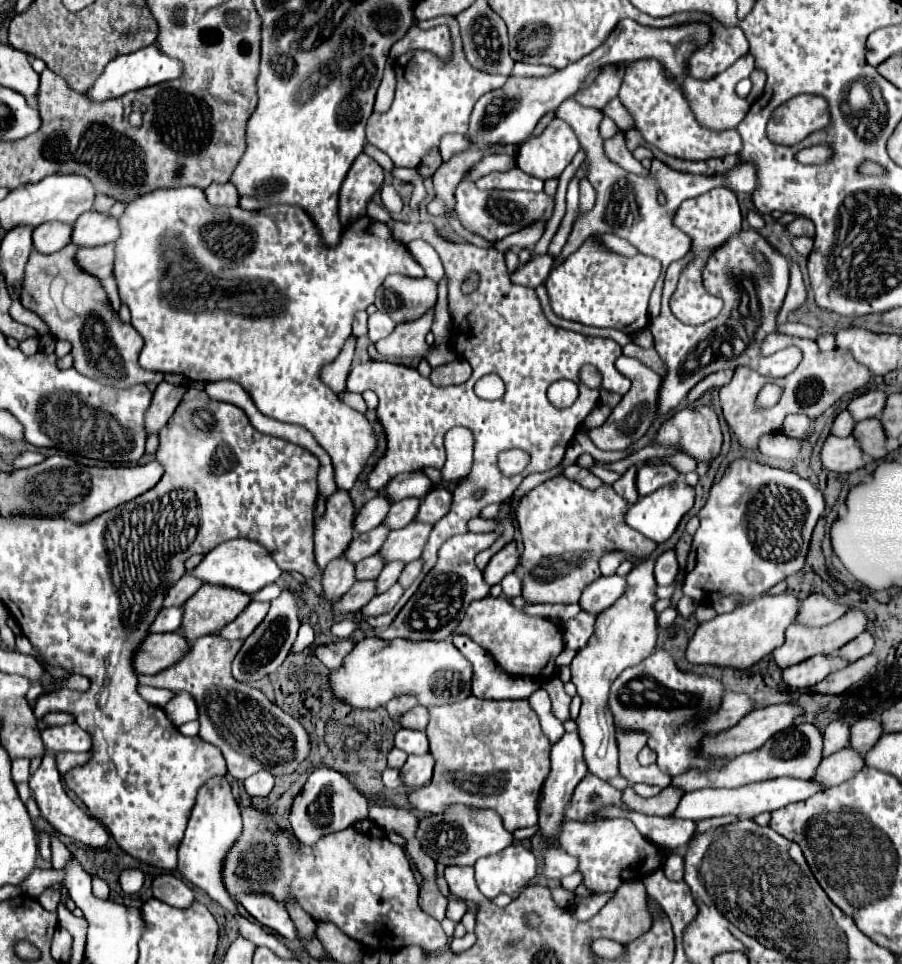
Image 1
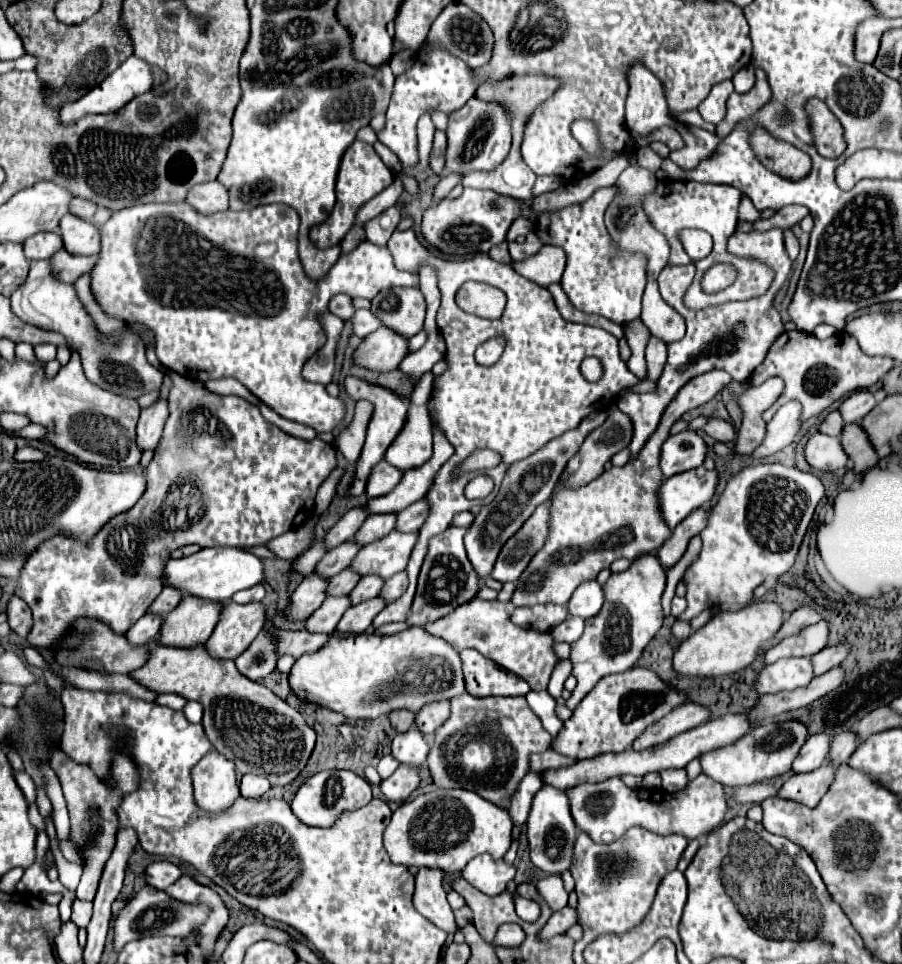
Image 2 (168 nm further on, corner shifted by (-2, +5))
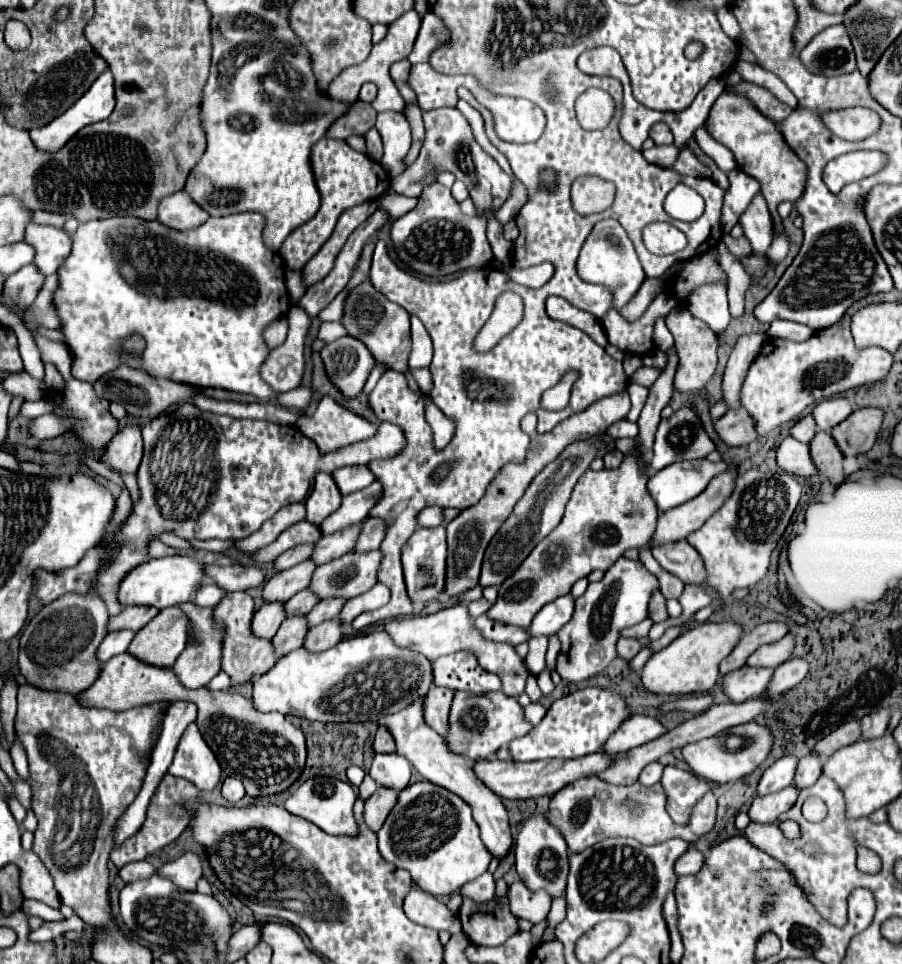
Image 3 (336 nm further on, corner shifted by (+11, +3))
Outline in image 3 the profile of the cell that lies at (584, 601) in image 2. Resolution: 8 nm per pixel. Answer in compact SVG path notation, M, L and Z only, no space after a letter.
M571 596L549 602L547 606L543 606L537 612L531 626L527 628L529 636L551 636L551 634L559 632L573 616L573 610L575 610L575 602Z

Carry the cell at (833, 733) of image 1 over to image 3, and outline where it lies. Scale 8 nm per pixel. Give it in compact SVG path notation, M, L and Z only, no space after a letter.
M783 756L779 758L773 766L769 766L757 786L757 796L767 796L773 792L779 792L787 786L791 786L793 782L793 774L797 768L797 758L793 756Z

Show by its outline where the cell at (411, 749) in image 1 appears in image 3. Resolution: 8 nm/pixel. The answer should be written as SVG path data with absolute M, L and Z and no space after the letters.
M377 754L373 760L373 766L369 770L369 776L377 782L377 786L391 788L401 792L407 788L411 778L411 766L401 758L399 754Z

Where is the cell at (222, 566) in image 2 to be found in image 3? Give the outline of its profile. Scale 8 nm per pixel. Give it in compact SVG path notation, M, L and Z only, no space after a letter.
M175 554L171 558L149 558L129 570L119 582L117 600L123 606L155 606L157 610L189 602L195 588L203 582L203 566L187 554Z

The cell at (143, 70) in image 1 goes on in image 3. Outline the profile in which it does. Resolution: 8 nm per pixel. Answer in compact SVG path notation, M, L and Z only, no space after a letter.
M105 70L93 84L91 88L87 90L85 96L81 96L77 100L77 104L73 104L65 114L57 116L53 122L49 122L49 126L43 126L43 128L37 128L37 130L31 130L31 140L33 144L37 146L37 150L43 150L43 152L59 152L61 146L65 146L81 128L89 126L89 124L95 124L95 122L101 122L101 120L107 120L111 116L115 108L115 92L113 92L113 76L109 74L109 70Z

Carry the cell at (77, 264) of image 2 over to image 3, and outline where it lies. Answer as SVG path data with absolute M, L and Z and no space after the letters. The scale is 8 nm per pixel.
M29 264L21 268L17 274L5 278L1 300L5 304L15 304L17 310L23 310L35 300L41 284L43 284L41 272L33 264Z

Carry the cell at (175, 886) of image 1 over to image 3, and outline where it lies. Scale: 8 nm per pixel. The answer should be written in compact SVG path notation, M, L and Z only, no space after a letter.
M139 860L139 862L129 862L119 870L119 876L123 882L137 882L137 880L145 880L155 872L155 868L147 862L147 860Z

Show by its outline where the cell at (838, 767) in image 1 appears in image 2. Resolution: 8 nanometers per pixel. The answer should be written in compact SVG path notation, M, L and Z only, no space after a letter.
M826 760L820 768L812 772L802 772L790 776L782 788L778 790L780 798L790 798L790 800L800 800L806 806L816 806L820 798L826 794L830 784L834 782L836 776L836 764Z

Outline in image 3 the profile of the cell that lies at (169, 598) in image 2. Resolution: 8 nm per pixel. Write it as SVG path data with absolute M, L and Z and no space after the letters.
M129 606L129 608L123 608L121 614L109 616L107 630L109 632L117 632L117 630L139 632L155 616L157 616L157 608L151 608L151 606Z

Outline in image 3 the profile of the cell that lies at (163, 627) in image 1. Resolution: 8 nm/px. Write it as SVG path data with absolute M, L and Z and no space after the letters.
M123 630L123 632L113 632L113 634L107 634L103 638L103 642L99 644L97 648L97 660L99 662L107 662L109 658L117 656L117 654L123 654L127 652L127 646L129 642L133 640L133 632L131 630Z

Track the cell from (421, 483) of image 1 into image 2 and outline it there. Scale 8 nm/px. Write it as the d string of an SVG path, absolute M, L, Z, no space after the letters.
M388 462L378 464L374 468L374 472L370 474L370 484L366 486L368 498L380 498L380 496L390 494L396 488L396 484L402 480L402 476L404 476L404 472L390 466Z

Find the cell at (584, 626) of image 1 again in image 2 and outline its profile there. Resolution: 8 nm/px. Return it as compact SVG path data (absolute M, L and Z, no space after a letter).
M570 616L568 620L564 620L556 628L552 628L554 640L556 642L568 642L568 644L576 642L582 636L582 632L584 632L584 622L586 620L580 618L580 616Z

